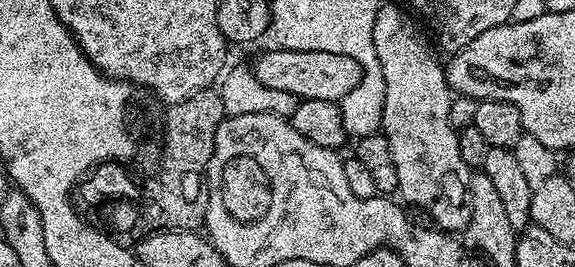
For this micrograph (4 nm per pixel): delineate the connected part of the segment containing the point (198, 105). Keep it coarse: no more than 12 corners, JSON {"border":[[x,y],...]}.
{"border":[[219,90],[171,104],[153,217],[161,231],[204,227]]}

